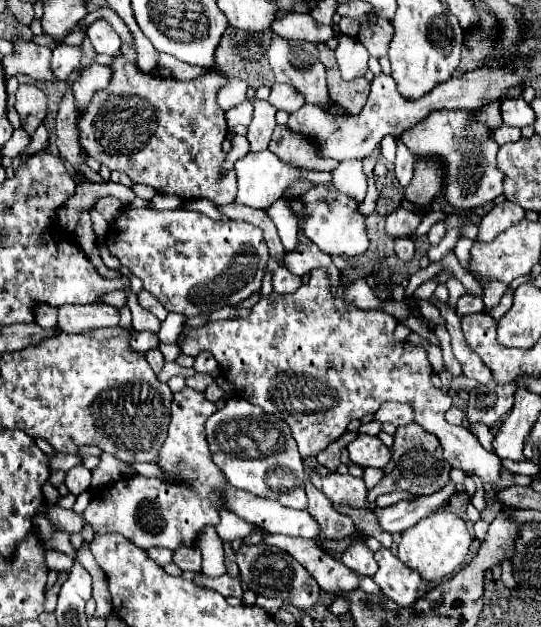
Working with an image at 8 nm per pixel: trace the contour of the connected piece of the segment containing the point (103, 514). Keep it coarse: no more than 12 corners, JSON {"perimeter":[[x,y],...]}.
{"perimeter":[[171,403],[159,465],[189,487],[133,475],[83,513],[141,549],[193,545],[219,521],[225,475],[203,427],[217,407]]}

